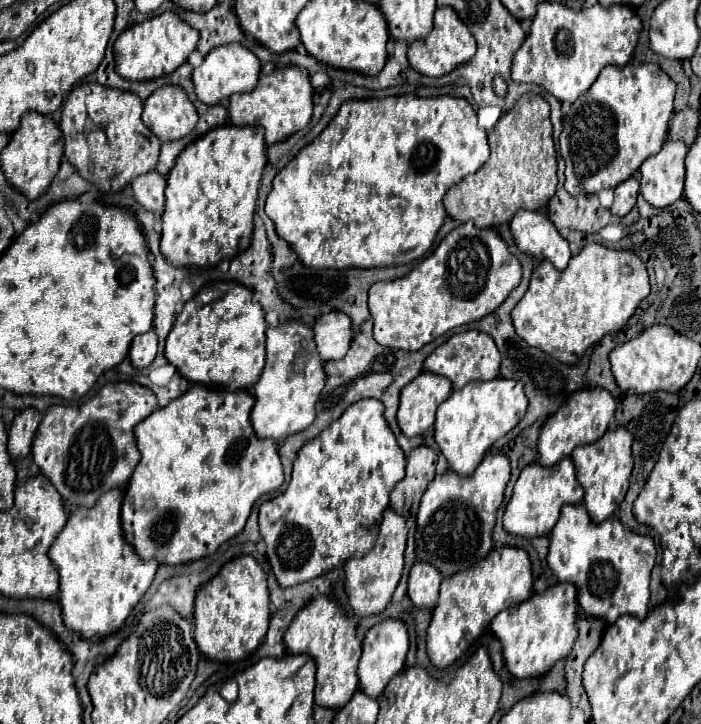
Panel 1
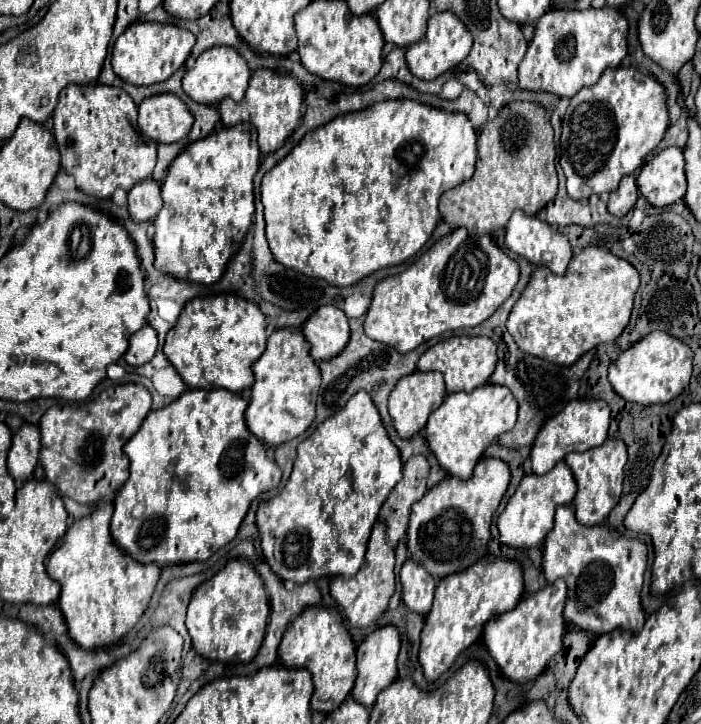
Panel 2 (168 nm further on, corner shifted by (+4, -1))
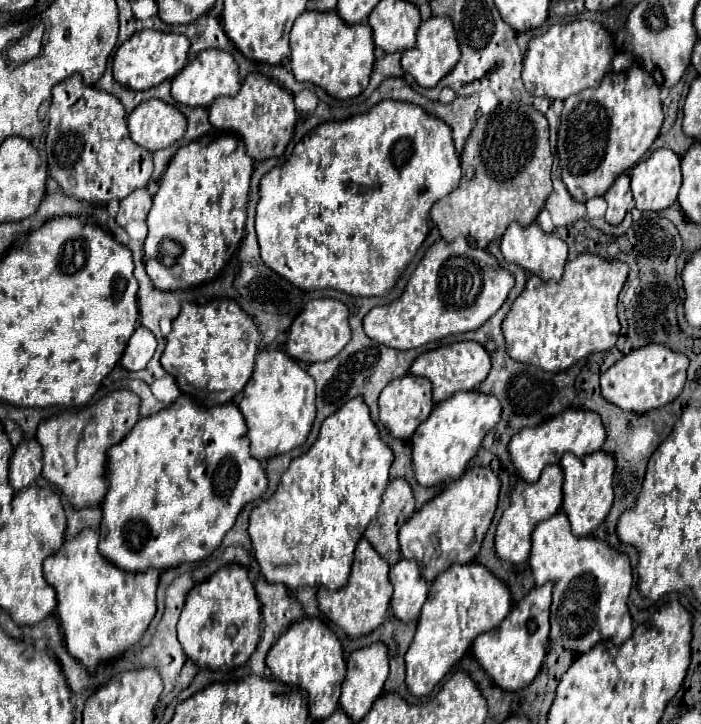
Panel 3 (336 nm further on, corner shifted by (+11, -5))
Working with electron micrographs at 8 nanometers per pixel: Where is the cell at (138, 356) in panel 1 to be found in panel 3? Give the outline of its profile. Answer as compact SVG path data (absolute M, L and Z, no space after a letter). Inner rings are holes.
M138 326L126 344L120 364L126 370L142 370L148 364L148 360L154 356L154 350L156 350L154 334L148 328Z

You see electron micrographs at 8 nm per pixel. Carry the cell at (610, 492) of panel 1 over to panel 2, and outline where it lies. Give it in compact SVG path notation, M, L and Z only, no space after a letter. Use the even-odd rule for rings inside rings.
M605 440L601 446L587 452L571 452L565 456L565 462L573 470L577 482L577 496L573 500L577 520L587 526L603 524L609 512L619 502L623 490L623 468L627 462L627 448L623 440Z

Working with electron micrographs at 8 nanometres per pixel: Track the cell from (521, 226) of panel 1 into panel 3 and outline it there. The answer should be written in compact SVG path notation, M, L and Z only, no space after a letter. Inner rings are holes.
M512 222L506 230L506 234L502 236L500 250L502 250L502 256L506 262L514 262L514 264L522 266L524 270L528 270L530 274L540 276L542 280L560 280L566 260L568 260L566 242L554 234L546 234L536 222L530 226L520 226L520 224Z

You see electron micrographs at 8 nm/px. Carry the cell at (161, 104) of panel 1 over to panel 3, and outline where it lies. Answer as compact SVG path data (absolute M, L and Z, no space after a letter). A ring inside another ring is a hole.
M146 100L128 114L130 138L148 152L168 148L186 132L186 118L180 110L160 100Z

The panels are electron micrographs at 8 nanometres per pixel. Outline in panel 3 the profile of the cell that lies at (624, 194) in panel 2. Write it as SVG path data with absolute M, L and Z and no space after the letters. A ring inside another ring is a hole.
M622 174L616 178L612 188L604 194L604 200L608 202L606 210L606 222L610 224L620 224L632 204L632 192L630 192L630 178L628 174Z

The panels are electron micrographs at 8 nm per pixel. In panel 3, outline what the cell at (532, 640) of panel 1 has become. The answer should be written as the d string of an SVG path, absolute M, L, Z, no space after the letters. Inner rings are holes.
M552 584L532 588L504 618L504 624L492 632L484 632L472 644L472 654L484 672L504 690L522 690L538 674L546 656L548 632L550 632L550 602Z

